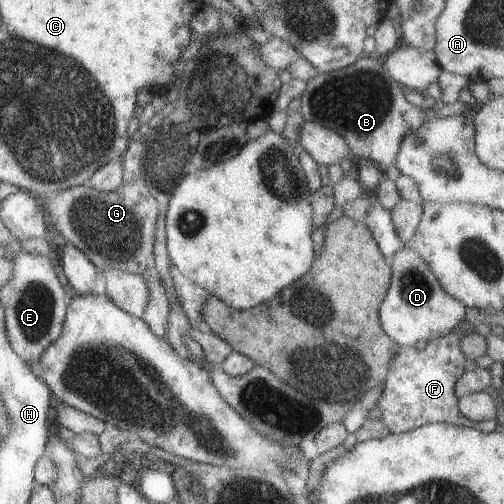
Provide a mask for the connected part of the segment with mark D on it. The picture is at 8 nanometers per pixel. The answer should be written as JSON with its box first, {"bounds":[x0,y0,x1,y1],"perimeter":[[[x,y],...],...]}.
{"bounds":[379,245,466,347],"perimeter":[[[404,245],[398,252],[394,253],[391,260],[391,278],[388,294],[380,305],[379,321],[382,324],[382,330],[400,347],[414,347],[418,340],[427,340],[430,342],[435,338],[447,335],[454,331],[464,320],[466,307],[462,302],[450,296],[438,282],[432,269],[420,258],[414,249]]]}

